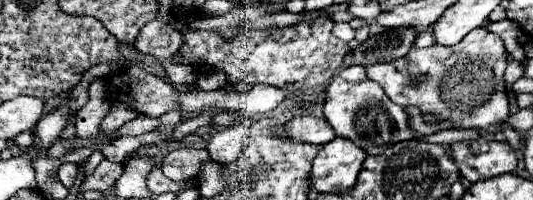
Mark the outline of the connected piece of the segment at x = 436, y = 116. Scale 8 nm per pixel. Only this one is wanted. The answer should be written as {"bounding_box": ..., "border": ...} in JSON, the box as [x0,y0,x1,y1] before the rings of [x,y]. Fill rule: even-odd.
{"bounding_box":[365,29,509,133],"border":[[[477,29],[477,33],[471,31],[461,43],[457,43],[457,47],[413,47],[401,59],[365,67],[365,73],[383,87],[393,103],[401,107],[419,107],[429,123],[447,119],[455,129],[483,129],[495,133],[499,131],[499,123],[509,117],[507,85],[503,81],[507,67],[505,59],[507,51],[501,37],[485,29]]]}

